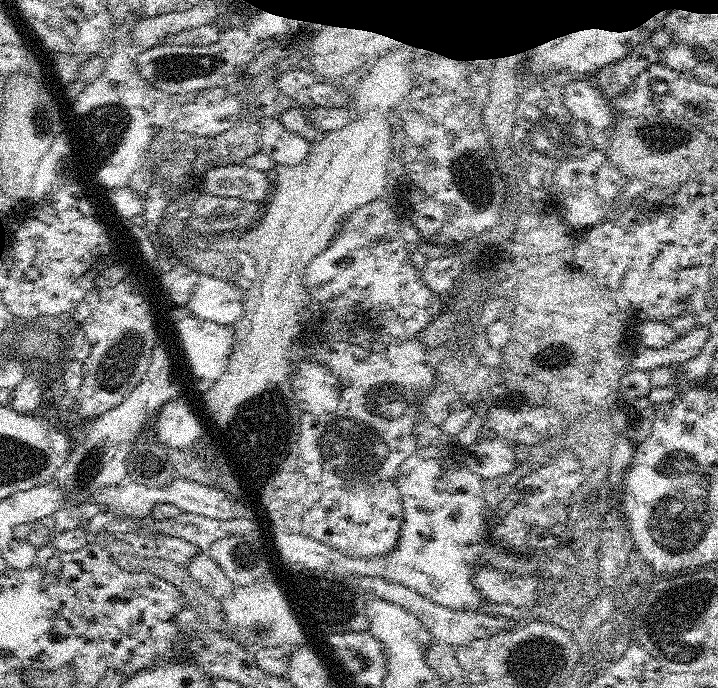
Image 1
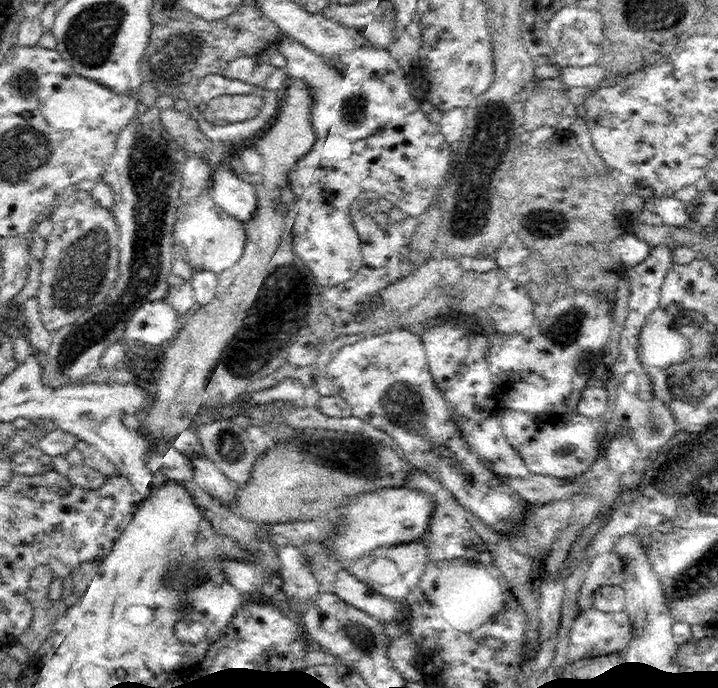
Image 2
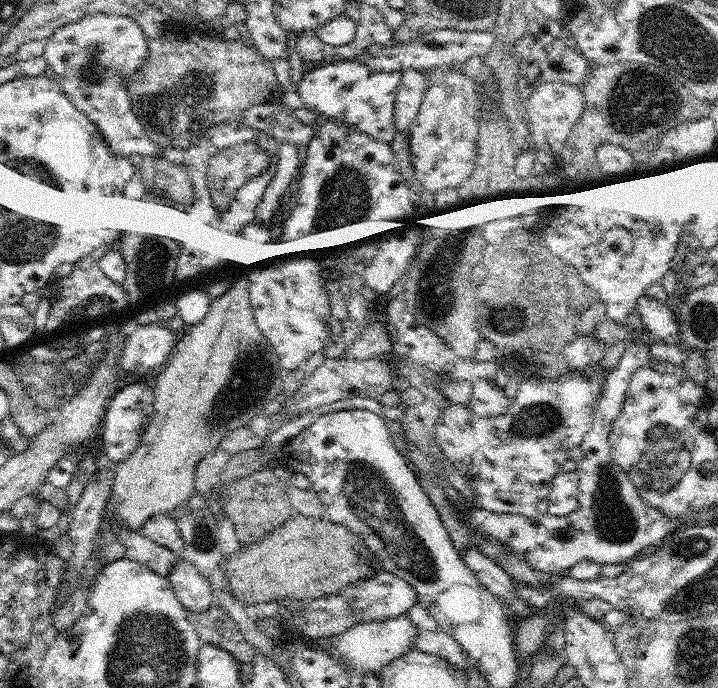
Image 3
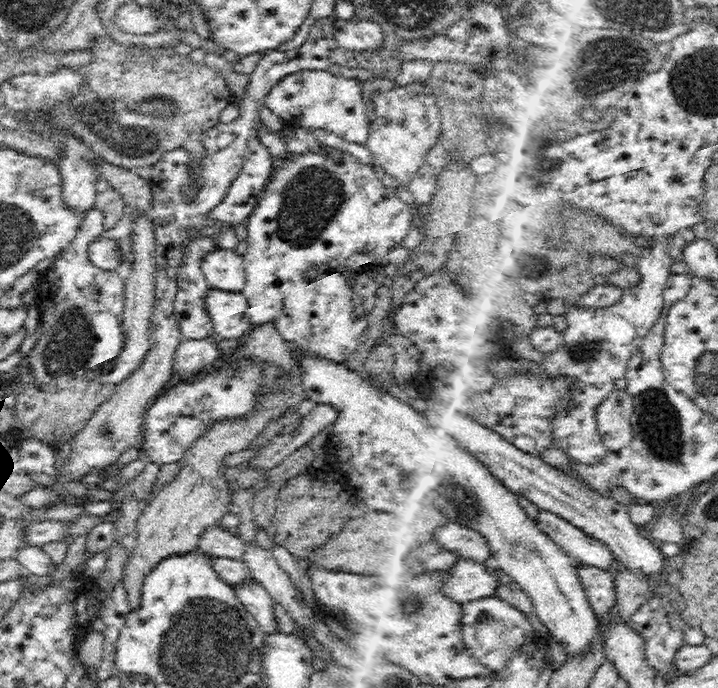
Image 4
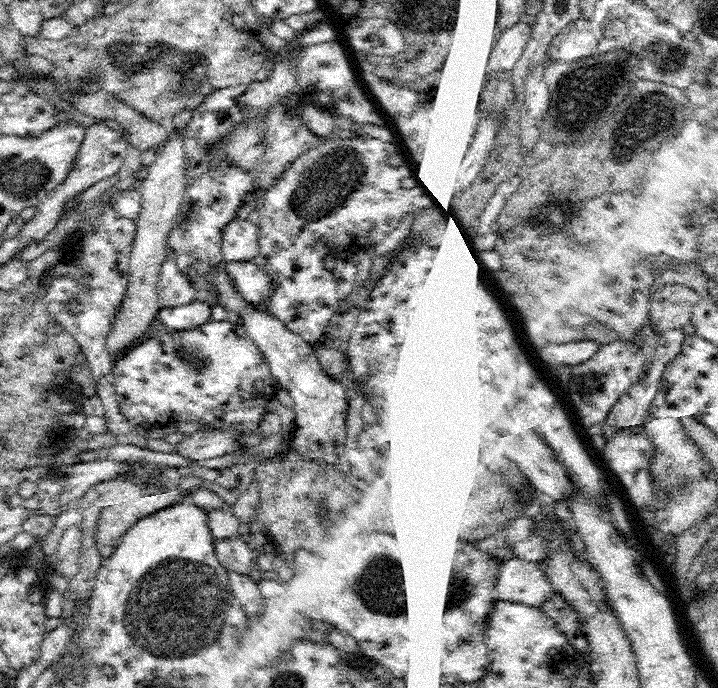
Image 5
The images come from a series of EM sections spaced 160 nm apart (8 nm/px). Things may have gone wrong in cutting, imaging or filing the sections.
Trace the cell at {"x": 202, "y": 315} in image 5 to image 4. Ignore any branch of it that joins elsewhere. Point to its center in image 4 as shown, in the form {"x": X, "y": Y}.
{"x": 192, "y": 357}

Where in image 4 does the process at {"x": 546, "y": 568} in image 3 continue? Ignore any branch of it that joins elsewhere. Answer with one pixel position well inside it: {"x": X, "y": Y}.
{"x": 675, "y": 445}

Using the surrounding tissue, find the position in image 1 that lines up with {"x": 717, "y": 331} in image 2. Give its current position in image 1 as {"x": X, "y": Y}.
{"x": 707, "y": 468}

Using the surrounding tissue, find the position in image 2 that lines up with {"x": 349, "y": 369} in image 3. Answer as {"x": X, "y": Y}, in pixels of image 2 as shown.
{"x": 380, "y": 295}

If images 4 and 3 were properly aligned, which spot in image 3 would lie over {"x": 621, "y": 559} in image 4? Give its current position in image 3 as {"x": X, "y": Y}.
{"x": 557, "y": 621}

